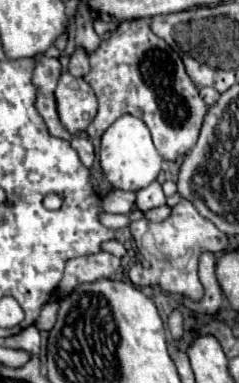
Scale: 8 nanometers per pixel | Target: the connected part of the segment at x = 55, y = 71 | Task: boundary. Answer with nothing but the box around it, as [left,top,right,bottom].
[33,57,73,141]

